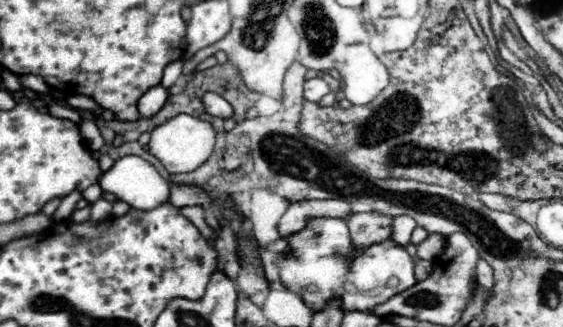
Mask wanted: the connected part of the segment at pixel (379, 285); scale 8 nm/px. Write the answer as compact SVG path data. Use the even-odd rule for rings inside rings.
M314 219L304 231L288 237L288 241L292 253L280 255L274 263L280 269L282 283L298 297L302 297L302 301L312 311L320 311L334 295L342 297L342 305L346 311L372 311L374 305L388 301L392 295L416 283L414 259L402 245L396 245L390 239L364 249L362 255L354 257L352 263L348 263L346 253L352 245L344 219Z

